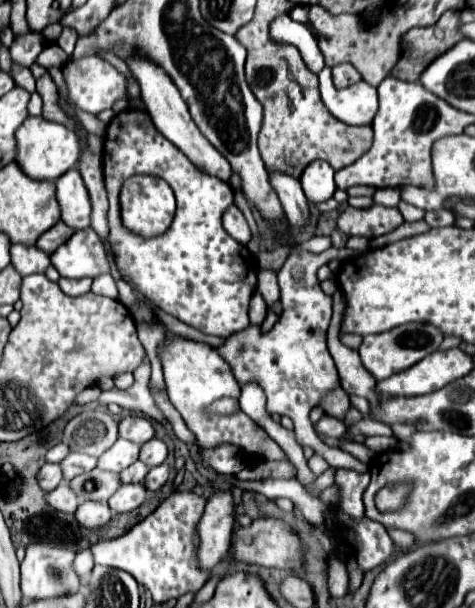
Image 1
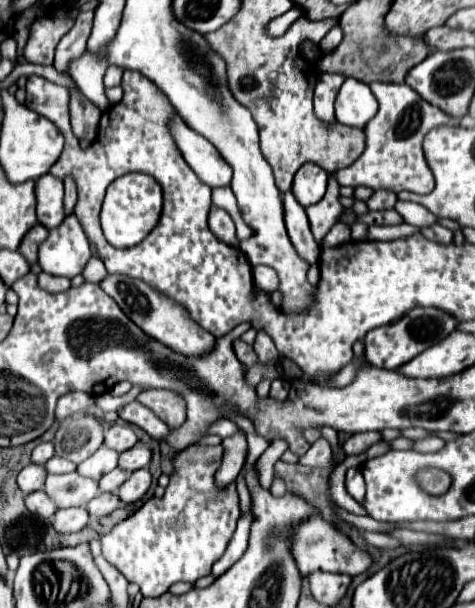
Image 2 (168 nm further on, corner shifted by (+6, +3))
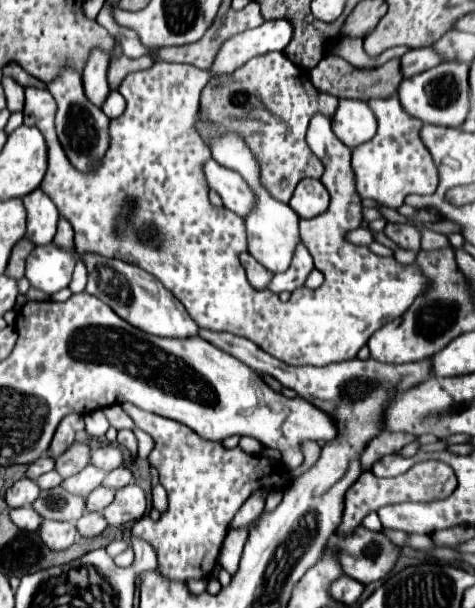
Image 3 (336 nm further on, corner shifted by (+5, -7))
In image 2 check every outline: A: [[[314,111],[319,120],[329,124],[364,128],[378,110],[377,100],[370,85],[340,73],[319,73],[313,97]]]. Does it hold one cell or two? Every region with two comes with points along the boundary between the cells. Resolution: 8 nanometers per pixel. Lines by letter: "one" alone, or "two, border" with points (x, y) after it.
A: two, border (347, 77), (338, 89), (334, 99), (334, 120), (336, 123)

